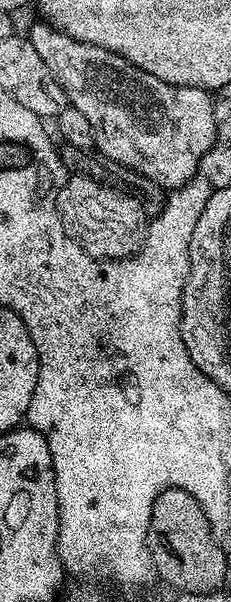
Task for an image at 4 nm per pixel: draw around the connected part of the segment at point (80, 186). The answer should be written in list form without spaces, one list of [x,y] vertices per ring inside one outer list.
[[[69,176],[56,194],[56,210],[62,227],[92,257],[119,259],[132,257],[144,247],[149,218],[133,194],[111,189],[89,177]]]

